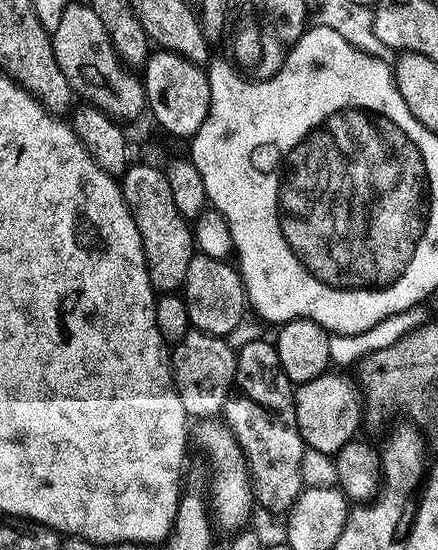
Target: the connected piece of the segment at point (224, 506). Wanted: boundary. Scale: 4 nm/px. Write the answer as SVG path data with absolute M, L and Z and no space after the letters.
M205 417L191 427L191 443L209 466L209 497L207 508L212 522L228 533L237 533L246 526L249 514L255 511L253 481L249 476L249 463L243 449L228 423L217 417Z

